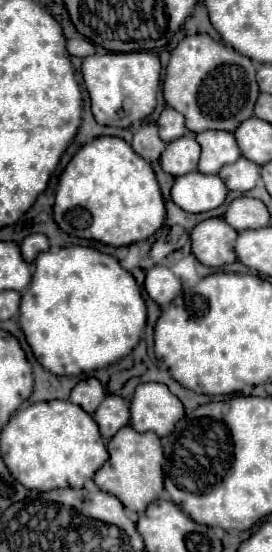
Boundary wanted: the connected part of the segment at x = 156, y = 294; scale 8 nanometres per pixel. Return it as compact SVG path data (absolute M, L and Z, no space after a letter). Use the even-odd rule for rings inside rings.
M156 265L146 273L144 287L150 299L154 299L162 309L170 305L170 301L182 291L180 279L168 267L162 267L162 265Z

